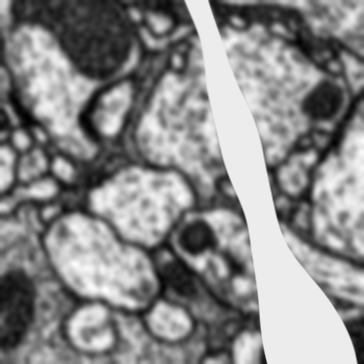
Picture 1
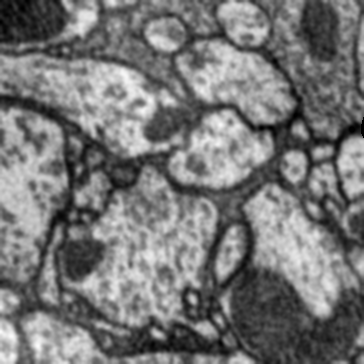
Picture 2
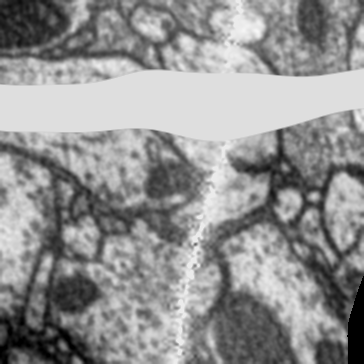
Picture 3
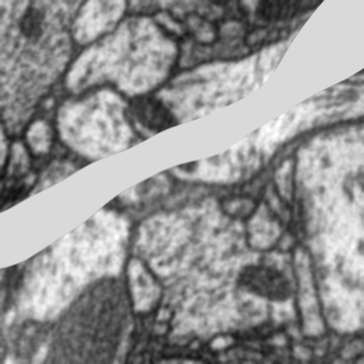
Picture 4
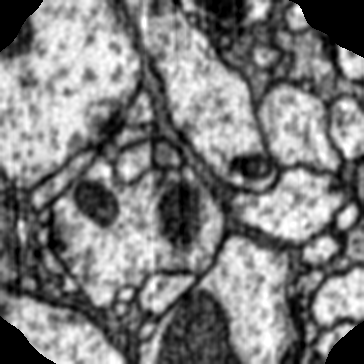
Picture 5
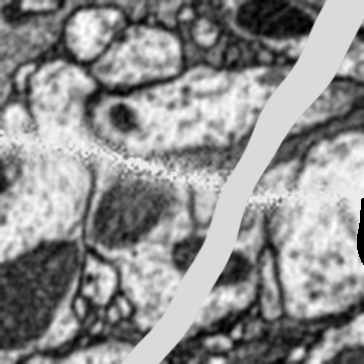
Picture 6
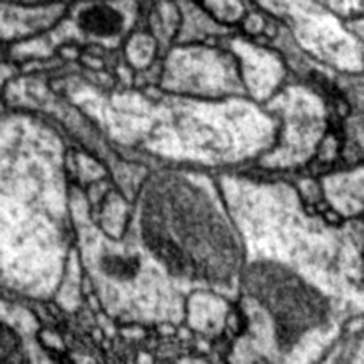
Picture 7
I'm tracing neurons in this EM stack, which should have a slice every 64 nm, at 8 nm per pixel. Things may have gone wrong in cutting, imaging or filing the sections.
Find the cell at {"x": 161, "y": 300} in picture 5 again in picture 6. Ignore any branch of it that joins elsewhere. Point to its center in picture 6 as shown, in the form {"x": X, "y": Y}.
{"x": 98, "y": 281}

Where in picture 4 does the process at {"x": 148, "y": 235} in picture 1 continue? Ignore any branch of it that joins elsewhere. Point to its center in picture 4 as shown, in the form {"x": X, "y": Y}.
{"x": 93, "y": 127}

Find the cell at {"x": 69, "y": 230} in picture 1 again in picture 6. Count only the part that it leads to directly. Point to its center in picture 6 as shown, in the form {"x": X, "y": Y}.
{"x": 138, "y": 55}

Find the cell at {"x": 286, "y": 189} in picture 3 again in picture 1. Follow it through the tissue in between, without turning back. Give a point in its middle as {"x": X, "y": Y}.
{"x": 67, "y": 174}

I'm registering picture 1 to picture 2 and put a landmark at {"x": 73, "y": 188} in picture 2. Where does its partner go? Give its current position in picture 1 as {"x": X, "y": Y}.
{"x": 312, "y": 175}

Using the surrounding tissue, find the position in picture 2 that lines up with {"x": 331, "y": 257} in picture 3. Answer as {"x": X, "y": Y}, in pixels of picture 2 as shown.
{"x": 341, "y": 206}

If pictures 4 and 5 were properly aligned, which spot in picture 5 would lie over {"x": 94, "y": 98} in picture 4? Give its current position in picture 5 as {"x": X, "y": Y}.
{"x": 302, "y": 188}

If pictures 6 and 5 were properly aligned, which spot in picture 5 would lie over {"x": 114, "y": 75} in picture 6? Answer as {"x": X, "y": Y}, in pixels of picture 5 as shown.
{"x": 298, "y": 148}

